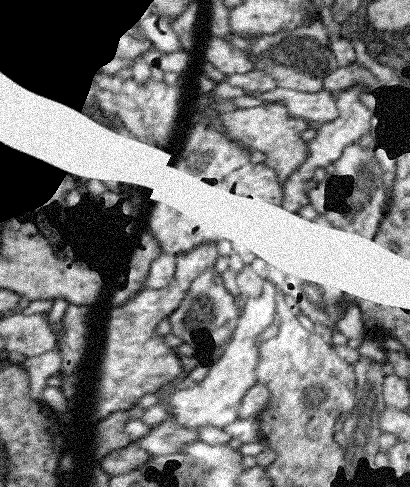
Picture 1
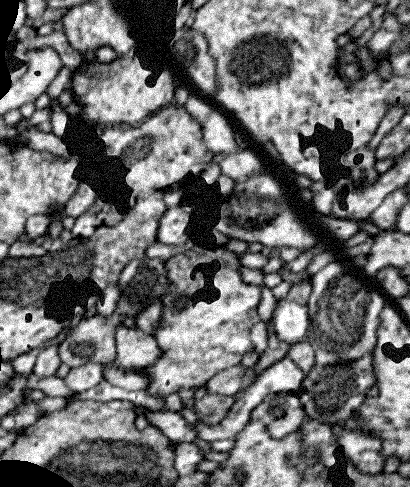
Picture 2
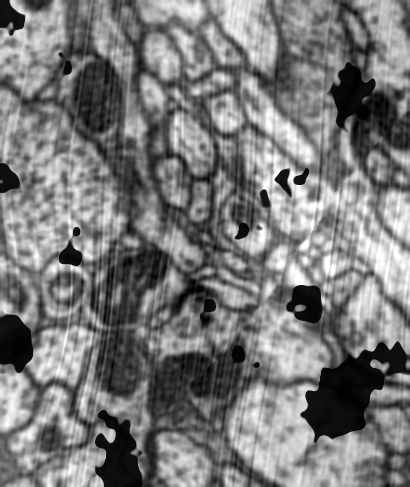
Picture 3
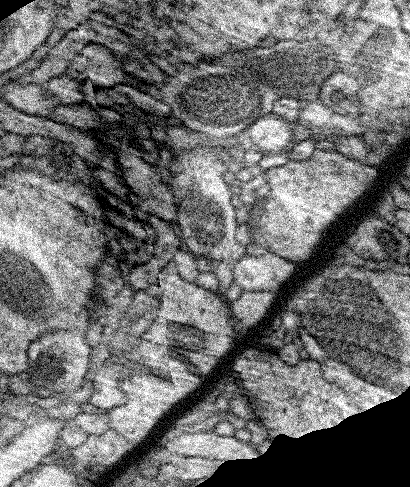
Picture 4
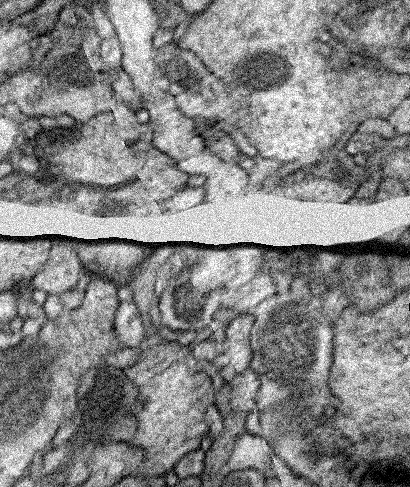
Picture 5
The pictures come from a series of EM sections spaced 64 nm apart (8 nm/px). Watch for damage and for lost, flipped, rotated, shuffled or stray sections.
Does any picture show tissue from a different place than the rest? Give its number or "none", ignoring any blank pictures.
3

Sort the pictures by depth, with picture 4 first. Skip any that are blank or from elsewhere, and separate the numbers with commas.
4, 2, 5, 1

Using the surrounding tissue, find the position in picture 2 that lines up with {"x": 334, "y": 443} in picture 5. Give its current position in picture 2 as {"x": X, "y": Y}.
{"x": 378, "y": 424}

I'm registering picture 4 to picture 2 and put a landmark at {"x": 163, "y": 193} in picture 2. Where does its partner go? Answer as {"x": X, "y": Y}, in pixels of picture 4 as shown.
{"x": 233, "y": 303}

